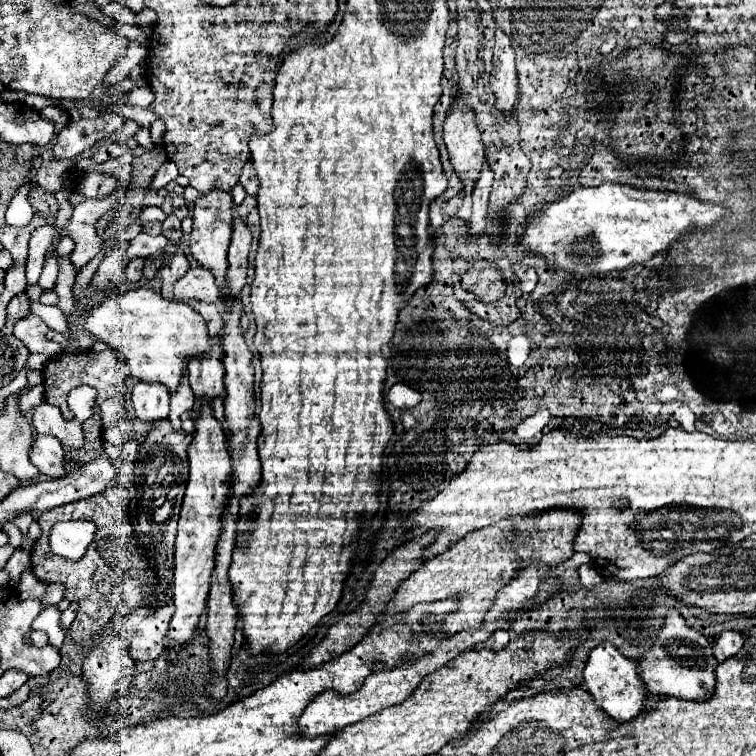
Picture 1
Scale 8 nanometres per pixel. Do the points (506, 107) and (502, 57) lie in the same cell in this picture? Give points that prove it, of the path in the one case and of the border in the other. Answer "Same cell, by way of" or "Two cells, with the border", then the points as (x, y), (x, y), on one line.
Same cell, by way of (508, 86)

